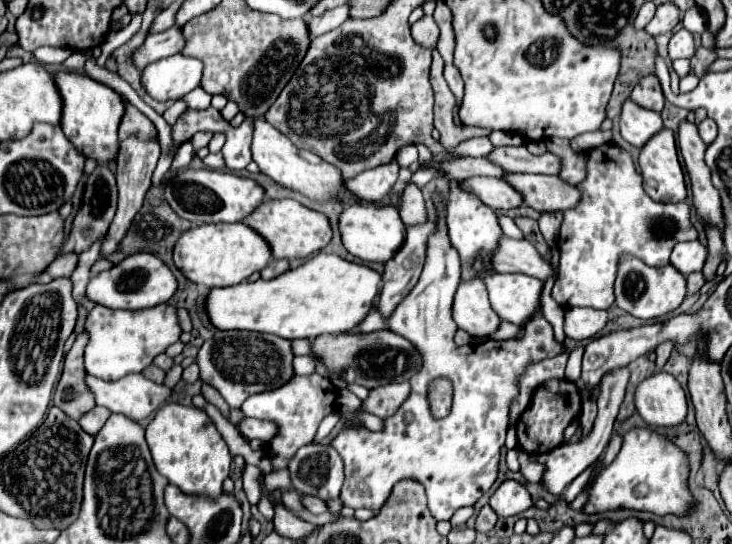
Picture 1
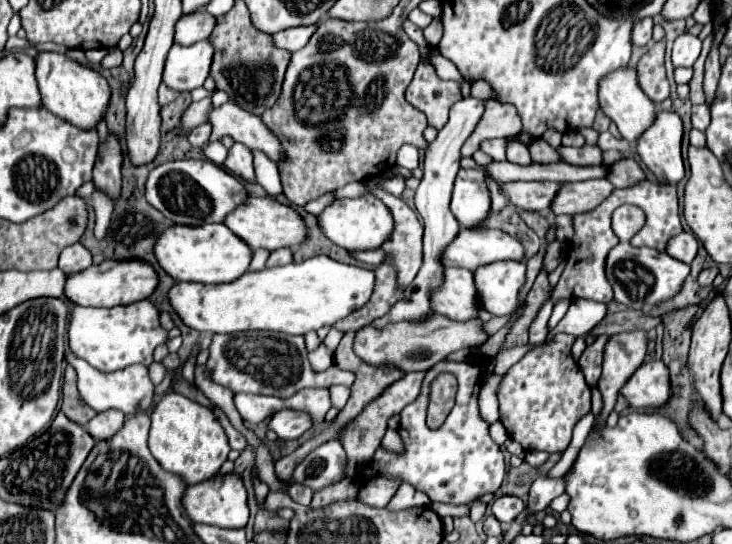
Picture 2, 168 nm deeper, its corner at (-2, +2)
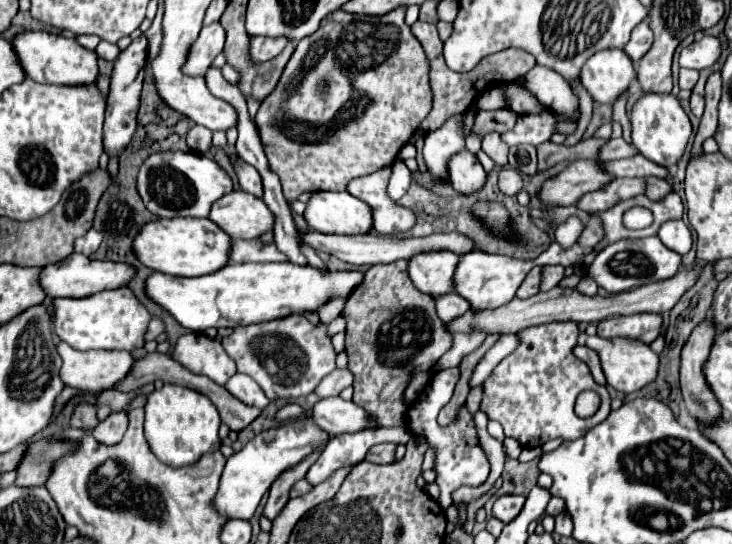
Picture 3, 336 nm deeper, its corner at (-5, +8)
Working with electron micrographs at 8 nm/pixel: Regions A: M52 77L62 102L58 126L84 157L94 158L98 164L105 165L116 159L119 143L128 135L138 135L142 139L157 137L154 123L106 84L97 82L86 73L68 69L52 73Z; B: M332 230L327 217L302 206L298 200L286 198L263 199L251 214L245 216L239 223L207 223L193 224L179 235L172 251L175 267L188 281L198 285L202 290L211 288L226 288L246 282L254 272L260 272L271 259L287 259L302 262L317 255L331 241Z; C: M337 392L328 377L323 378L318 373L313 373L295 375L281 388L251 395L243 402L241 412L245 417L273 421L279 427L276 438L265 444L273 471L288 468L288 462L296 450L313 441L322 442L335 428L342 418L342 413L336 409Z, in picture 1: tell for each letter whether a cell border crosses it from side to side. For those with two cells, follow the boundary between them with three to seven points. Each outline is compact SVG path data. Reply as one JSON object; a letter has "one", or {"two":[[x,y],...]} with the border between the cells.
{"A":{"two":[[125,101],[123,105],[124,110],[117,129],[117,136],[120,140]]},"B":{"two":[[241,222],[248,225],[263,239],[268,245],[272,258]]},"C":{"two":[[336,410],[333,410],[318,425],[314,440]]}}

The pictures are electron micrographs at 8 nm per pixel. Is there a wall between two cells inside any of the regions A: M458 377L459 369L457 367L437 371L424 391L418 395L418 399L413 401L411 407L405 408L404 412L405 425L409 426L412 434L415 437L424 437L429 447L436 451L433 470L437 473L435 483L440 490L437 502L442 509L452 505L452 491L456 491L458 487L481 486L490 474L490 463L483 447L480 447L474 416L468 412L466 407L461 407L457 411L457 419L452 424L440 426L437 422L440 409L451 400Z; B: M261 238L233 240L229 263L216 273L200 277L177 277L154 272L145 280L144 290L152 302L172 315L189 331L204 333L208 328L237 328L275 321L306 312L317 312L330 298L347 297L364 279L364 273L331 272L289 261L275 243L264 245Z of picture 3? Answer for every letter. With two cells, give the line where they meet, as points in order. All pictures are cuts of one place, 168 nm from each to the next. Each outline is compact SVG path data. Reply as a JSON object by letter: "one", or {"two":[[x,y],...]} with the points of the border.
{"A":"one","B":{"two":[[288,261],[258,262],[229,263]]}}

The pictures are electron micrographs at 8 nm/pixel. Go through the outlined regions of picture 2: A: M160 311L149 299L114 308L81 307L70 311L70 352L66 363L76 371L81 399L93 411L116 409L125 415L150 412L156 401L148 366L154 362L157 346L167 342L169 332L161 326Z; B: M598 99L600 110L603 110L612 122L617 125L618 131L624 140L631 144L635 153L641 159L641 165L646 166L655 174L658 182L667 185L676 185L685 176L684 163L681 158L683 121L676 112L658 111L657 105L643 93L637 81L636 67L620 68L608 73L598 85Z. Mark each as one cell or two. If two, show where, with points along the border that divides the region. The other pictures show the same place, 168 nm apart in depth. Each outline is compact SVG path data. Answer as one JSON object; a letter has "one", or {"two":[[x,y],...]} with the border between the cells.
{"A":{"two":[[70,351],[99,371],[112,371],[133,363],[140,363],[146,367]]},"B":{"two":[[658,111],[652,122],[636,140],[634,148]]}}

